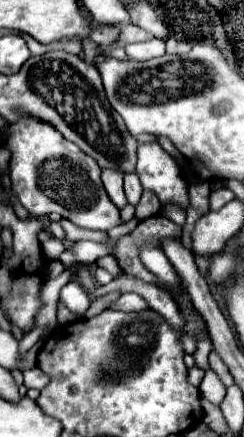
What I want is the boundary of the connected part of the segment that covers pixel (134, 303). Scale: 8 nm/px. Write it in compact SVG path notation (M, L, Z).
M121 294L121 298L115 300L109 308L111 310L121 310L121 312L139 312L139 310L145 310L147 304L137 294Z

